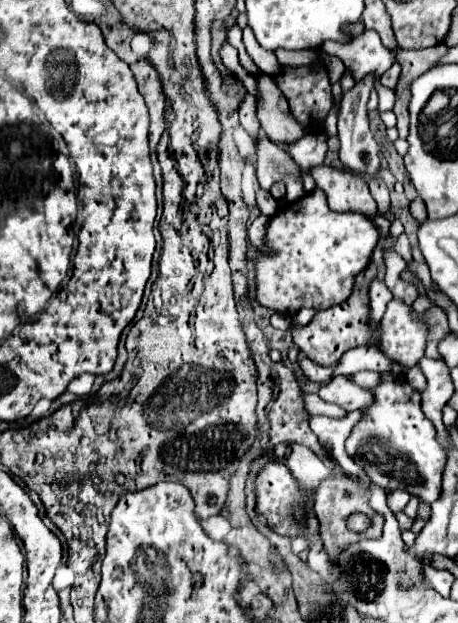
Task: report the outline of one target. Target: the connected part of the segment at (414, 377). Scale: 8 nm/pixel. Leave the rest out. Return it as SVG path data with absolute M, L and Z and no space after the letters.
M418 366L410 368L410 372L406 374L406 380L408 380L408 384L410 384L414 390L418 390L418 392L422 392L422 390L426 388L426 378L424 378L424 374L420 372Z

